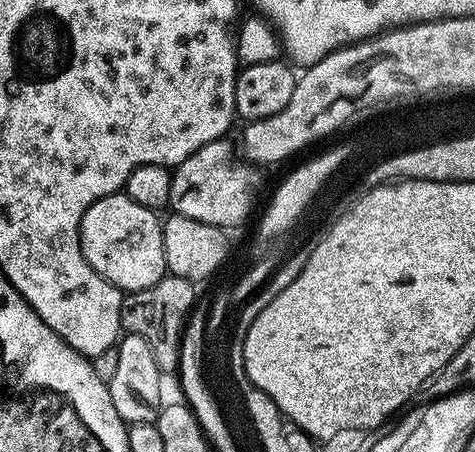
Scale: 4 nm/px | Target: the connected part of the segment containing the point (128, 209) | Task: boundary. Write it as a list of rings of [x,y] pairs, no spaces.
[[[123,192],[103,196],[87,208],[81,221],[81,251],[87,264],[122,292],[151,288],[167,274],[162,219]]]

